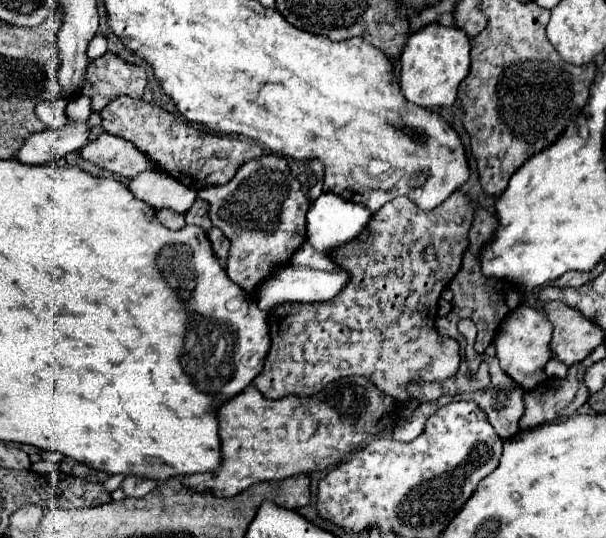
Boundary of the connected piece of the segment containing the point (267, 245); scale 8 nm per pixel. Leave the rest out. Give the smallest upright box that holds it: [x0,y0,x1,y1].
[198,155,310,295]

